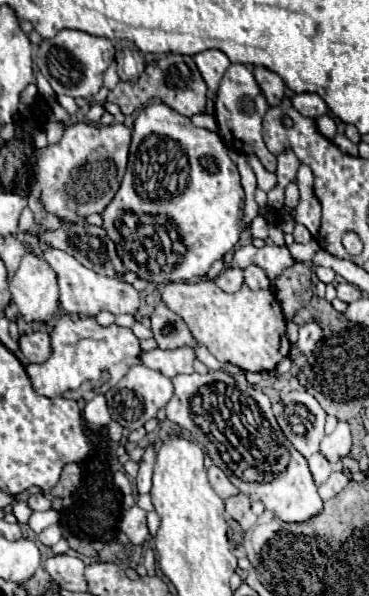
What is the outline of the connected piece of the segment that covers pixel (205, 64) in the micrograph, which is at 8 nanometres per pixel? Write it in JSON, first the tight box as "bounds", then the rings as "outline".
{"bounds":[195,49,231,113],"outline":[[[209,49],[209,51],[203,51],[203,53],[197,53],[195,57],[195,63],[207,83],[207,104],[205,113],[214,113],[214,101],[217,97],[217,89],[219,89],[219,83],[221,83],[221,77],[223,73],[227,71],[227,67],[231,65],[229,57],[219,51],[219,49]]]}

